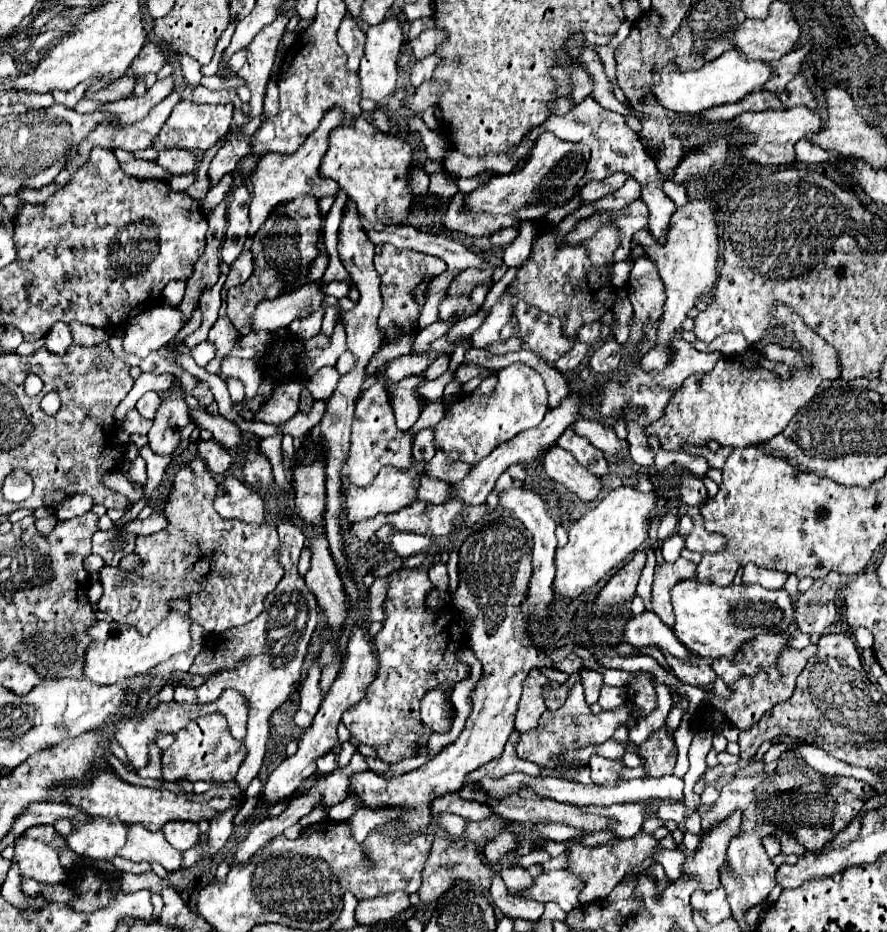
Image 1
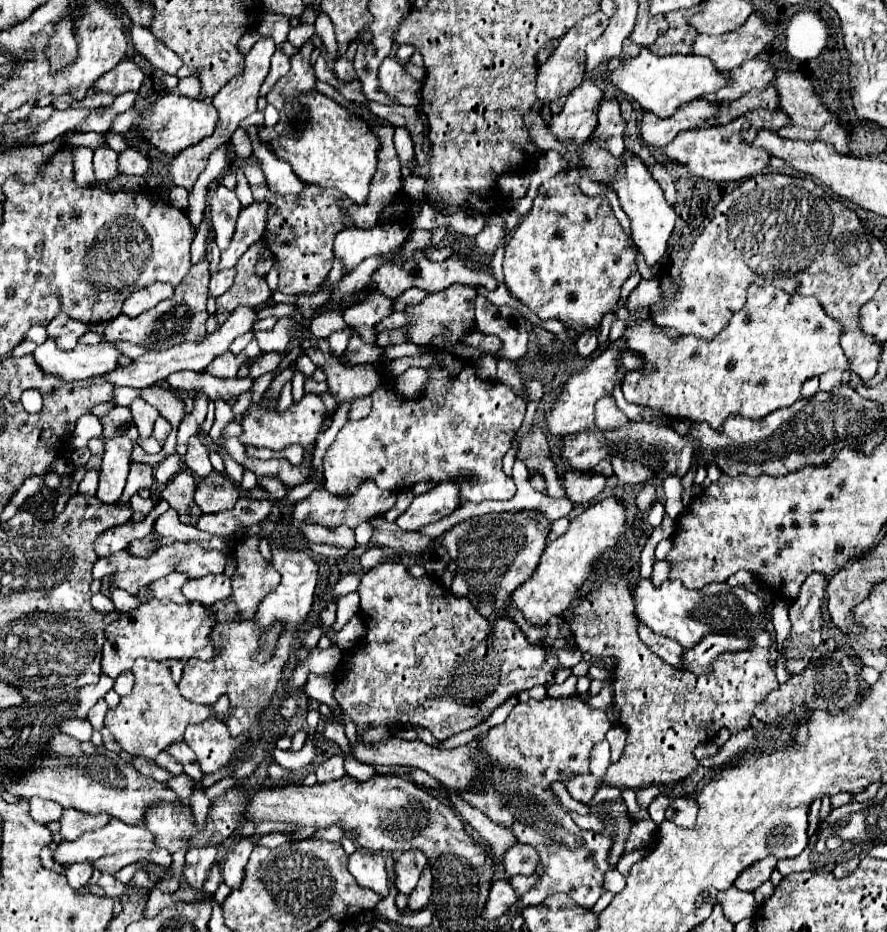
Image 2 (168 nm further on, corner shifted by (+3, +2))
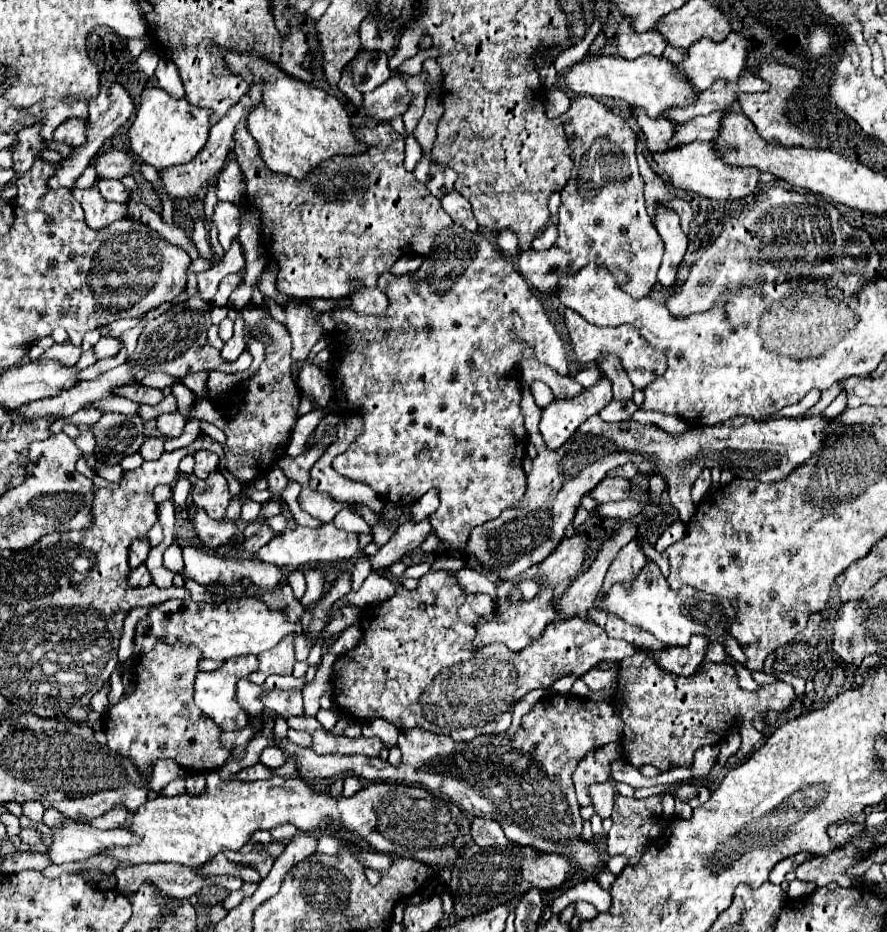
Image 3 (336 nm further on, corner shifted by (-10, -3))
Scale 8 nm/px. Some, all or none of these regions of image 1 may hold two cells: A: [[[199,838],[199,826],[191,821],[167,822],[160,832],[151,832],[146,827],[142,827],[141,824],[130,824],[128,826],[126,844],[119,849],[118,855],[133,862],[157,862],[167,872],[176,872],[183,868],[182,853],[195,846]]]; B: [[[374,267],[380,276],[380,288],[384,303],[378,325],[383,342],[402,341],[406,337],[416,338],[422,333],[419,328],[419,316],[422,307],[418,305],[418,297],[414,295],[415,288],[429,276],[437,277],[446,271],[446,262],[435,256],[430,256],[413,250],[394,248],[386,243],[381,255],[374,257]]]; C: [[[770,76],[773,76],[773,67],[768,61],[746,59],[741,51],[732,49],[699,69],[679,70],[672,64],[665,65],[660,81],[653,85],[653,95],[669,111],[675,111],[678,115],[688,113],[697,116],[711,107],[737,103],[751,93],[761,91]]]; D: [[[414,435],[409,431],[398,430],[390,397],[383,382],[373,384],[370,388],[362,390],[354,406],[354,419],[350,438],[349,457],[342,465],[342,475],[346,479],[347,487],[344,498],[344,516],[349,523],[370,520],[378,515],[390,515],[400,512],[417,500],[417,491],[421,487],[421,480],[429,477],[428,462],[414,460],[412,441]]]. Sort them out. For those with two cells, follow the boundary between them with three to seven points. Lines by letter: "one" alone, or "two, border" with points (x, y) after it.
A: two, border (162, 830), (162, 834), (166, 839), (181, 853)
B: one
C: one
D: two, border (412, 458), (407, 467), (385, 465), (369, 484), (347, 485)

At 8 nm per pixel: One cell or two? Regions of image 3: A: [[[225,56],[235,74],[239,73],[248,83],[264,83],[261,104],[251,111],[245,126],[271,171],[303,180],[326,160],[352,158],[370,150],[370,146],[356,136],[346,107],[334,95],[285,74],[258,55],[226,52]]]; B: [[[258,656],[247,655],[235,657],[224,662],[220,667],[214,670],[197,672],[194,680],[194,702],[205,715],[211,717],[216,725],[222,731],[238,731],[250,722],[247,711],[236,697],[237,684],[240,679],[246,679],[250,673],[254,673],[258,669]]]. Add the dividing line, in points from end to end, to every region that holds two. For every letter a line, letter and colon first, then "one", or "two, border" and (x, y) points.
A: one
B: one

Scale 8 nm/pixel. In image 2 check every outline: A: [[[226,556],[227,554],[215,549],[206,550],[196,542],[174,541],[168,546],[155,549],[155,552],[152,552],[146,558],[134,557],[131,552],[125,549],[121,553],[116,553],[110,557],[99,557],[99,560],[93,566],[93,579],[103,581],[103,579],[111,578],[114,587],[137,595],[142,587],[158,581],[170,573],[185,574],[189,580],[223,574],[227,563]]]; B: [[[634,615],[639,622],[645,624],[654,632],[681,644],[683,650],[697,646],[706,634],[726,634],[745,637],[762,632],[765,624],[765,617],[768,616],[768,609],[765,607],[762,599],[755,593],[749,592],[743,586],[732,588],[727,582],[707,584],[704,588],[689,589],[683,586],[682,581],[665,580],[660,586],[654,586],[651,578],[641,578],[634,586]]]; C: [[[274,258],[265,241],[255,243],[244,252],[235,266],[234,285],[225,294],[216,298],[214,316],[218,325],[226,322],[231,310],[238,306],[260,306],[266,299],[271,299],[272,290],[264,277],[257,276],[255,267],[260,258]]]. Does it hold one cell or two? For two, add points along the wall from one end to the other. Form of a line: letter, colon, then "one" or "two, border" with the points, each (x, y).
A: one
B: one
C: one

